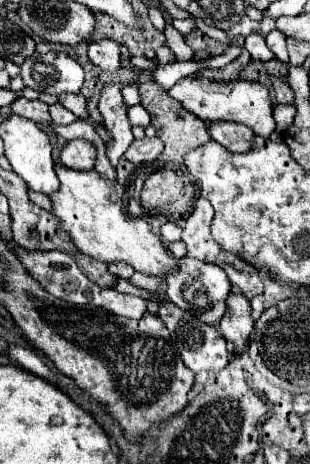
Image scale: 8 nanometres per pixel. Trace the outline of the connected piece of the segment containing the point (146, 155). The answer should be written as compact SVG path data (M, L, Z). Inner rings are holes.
M143 137L135 139L129 149L125 151L125 159L129 159L133 165L141 165L147 161L155 161L163 151L163 141L159 137Z

